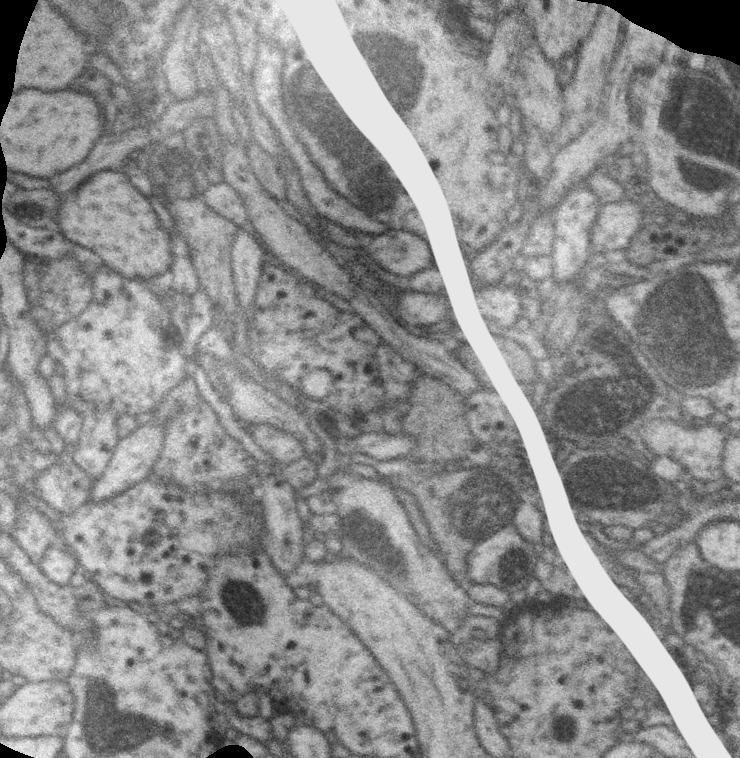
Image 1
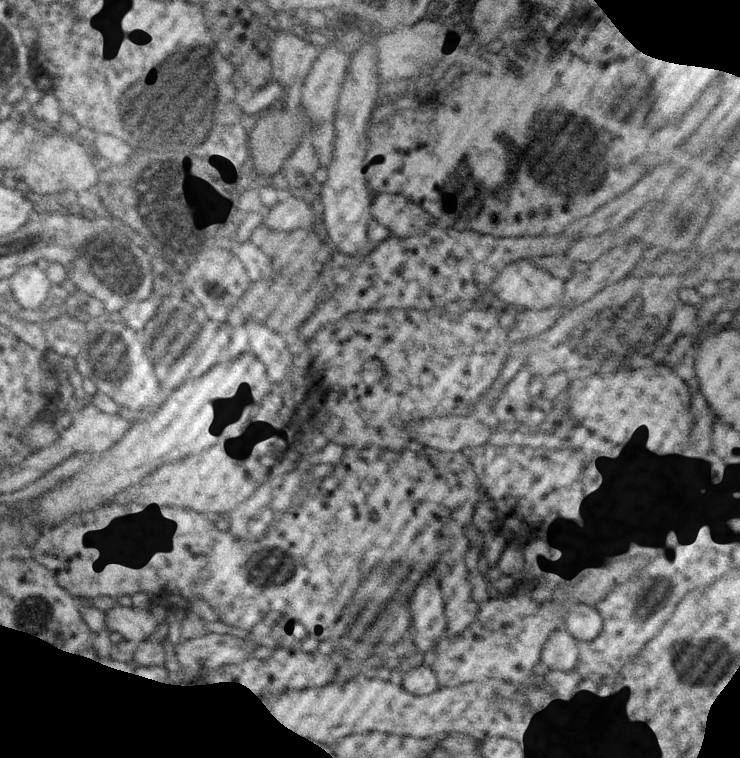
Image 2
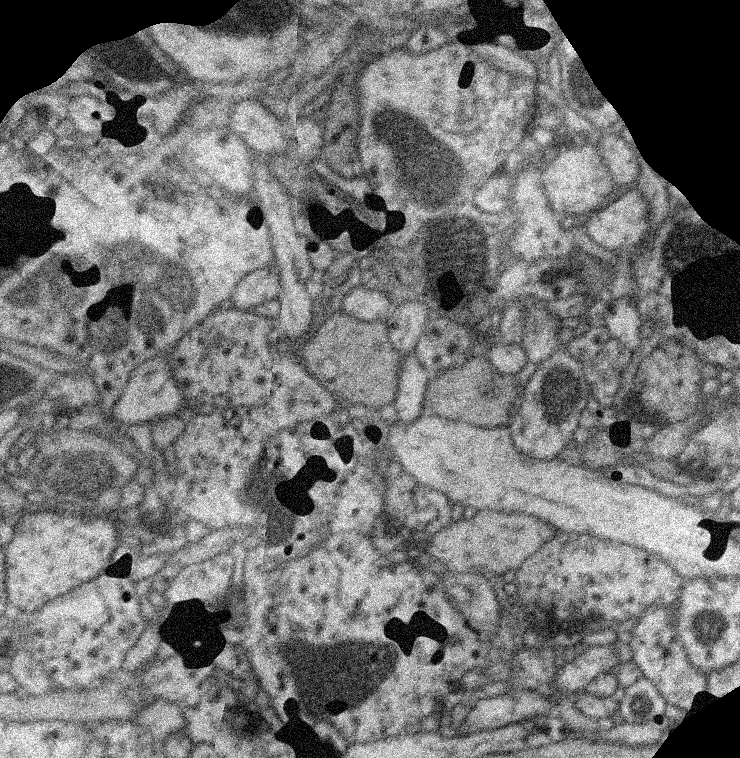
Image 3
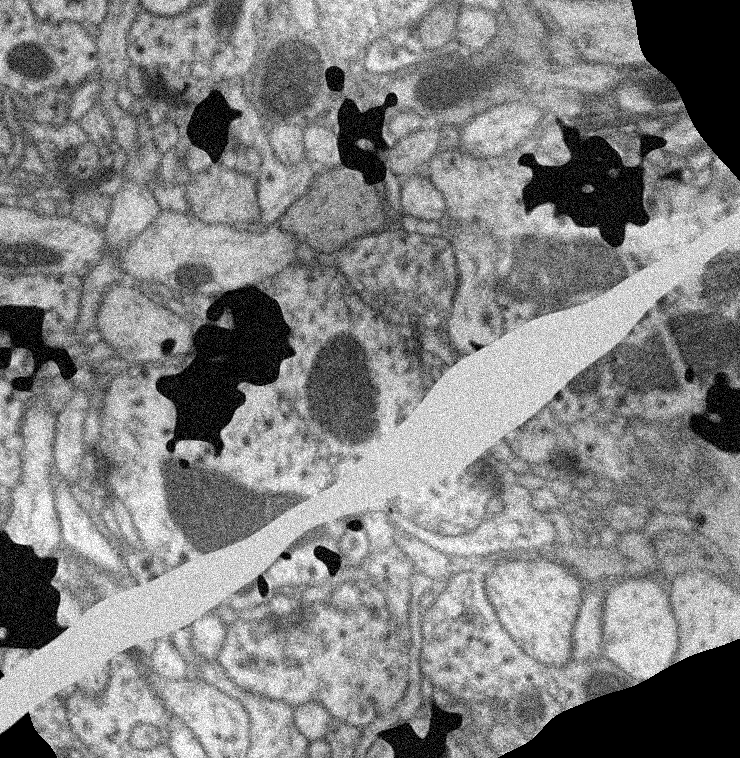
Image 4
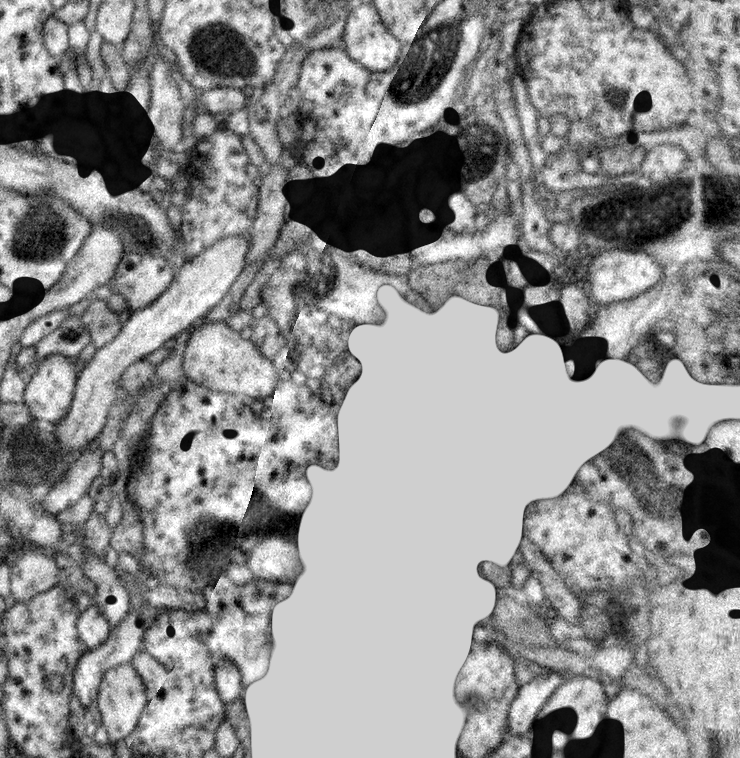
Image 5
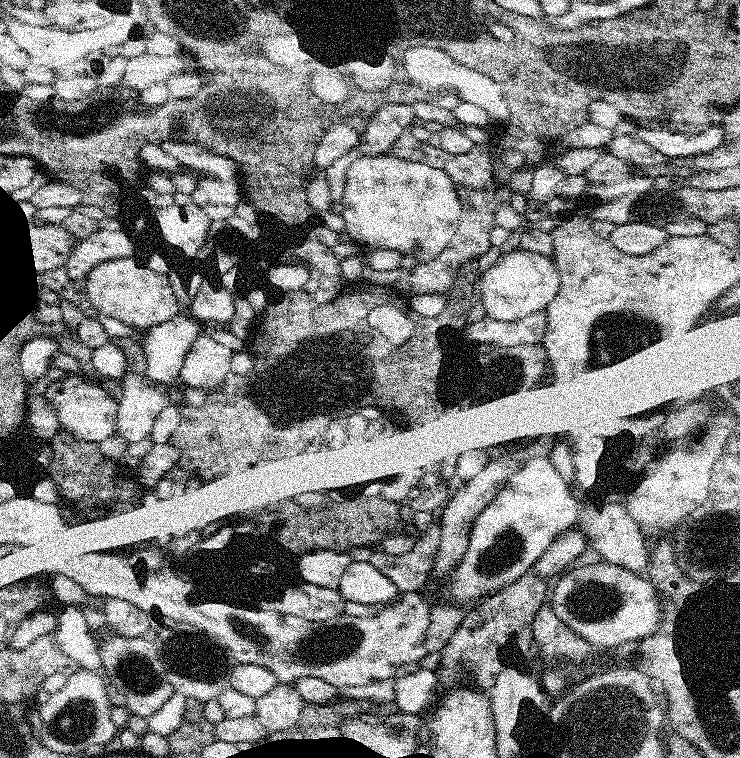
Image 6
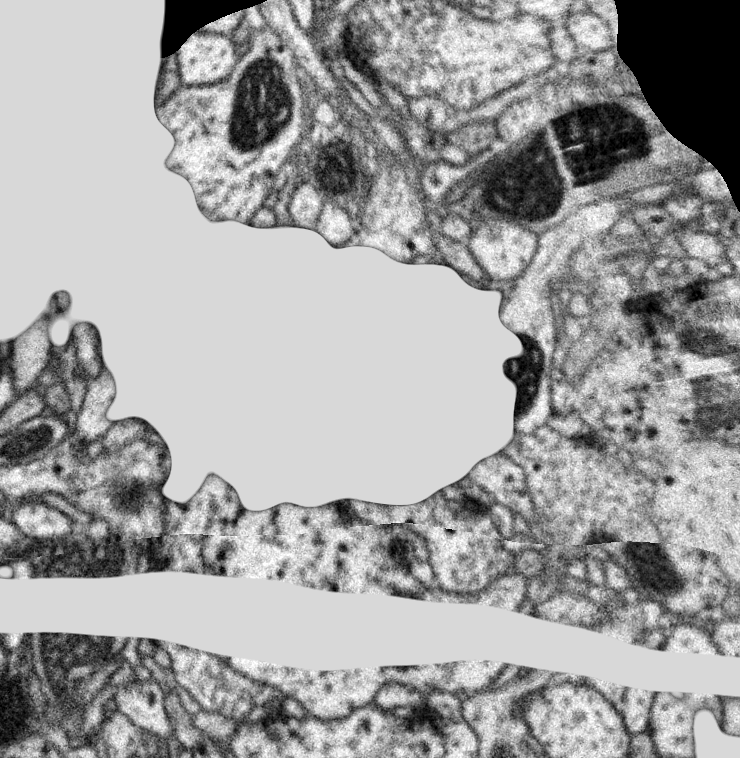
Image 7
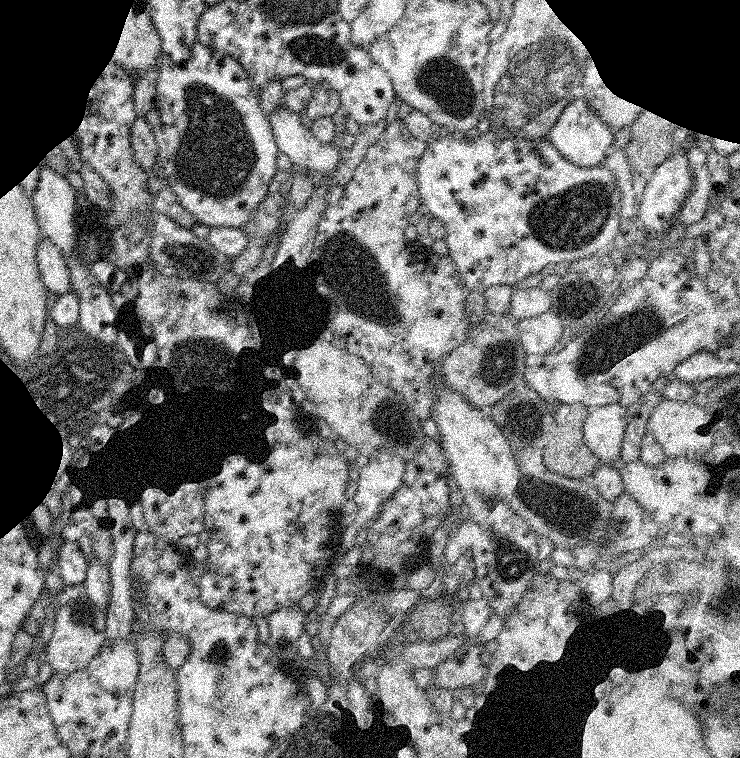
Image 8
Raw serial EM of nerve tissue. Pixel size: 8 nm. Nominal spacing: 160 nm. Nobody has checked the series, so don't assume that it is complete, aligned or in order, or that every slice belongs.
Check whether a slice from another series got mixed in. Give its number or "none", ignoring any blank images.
6

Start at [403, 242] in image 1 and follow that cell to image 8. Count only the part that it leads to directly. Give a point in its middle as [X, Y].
[604, 429]

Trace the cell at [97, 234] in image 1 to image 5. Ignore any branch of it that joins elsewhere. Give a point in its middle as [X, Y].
[474, 682]

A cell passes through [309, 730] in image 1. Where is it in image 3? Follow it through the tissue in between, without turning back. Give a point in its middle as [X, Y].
[572, 678]

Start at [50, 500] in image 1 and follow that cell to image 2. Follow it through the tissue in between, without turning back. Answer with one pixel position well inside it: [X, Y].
[351, 546]

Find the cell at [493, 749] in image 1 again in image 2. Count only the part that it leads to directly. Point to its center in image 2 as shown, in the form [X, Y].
[93, 431]

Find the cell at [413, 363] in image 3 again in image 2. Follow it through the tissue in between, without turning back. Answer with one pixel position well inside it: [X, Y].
[268, 345]

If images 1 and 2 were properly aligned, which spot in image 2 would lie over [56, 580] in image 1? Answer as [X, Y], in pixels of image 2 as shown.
[405, 696]

